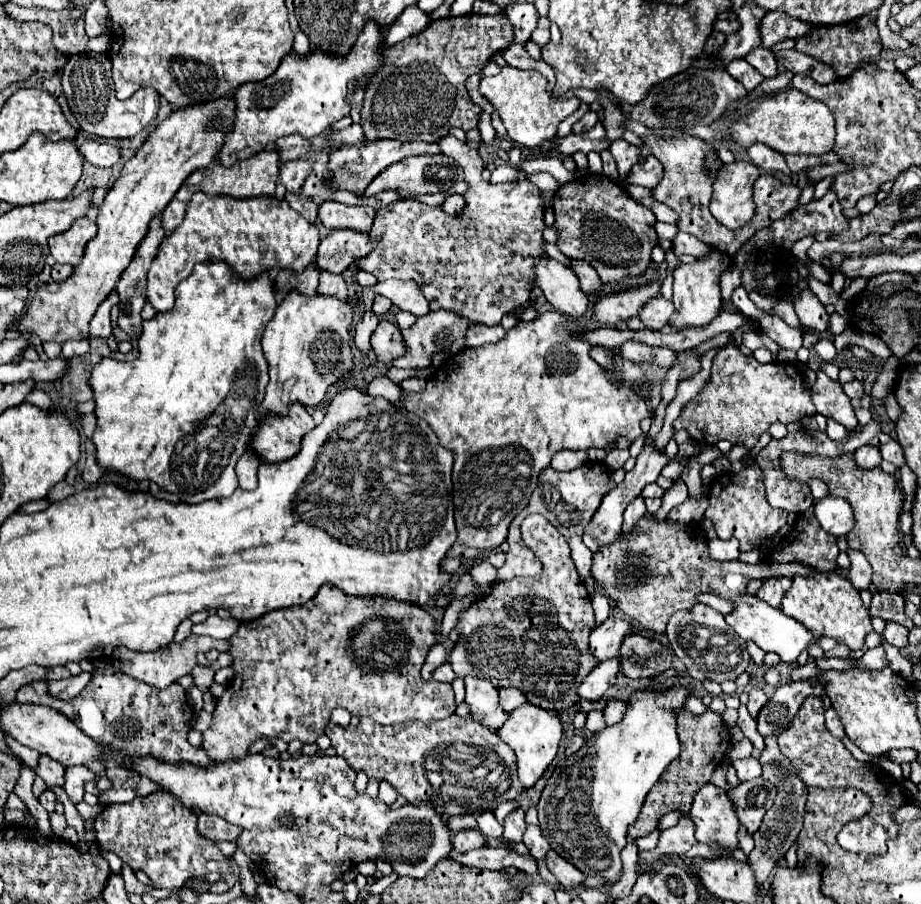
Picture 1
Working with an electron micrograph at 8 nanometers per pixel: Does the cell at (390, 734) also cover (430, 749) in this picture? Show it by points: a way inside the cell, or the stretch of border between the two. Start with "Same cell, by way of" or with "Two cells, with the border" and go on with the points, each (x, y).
Same cell, by way of (408, 745)

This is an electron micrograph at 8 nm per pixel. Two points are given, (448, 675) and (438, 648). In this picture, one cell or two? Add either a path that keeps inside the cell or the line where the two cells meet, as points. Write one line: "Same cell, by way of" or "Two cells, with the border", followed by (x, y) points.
Two cells, with the border (432, 680), (433, 673), (439, 667), (441, 667), (441, 665), (444, 665), (446, 662), (448, 662)

